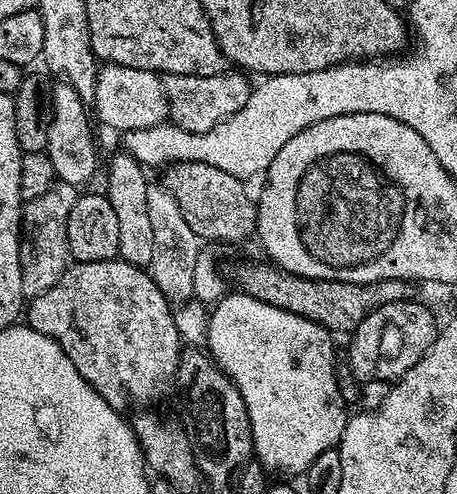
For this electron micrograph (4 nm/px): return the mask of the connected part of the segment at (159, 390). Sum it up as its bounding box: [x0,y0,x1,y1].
[26,257,182,404]

